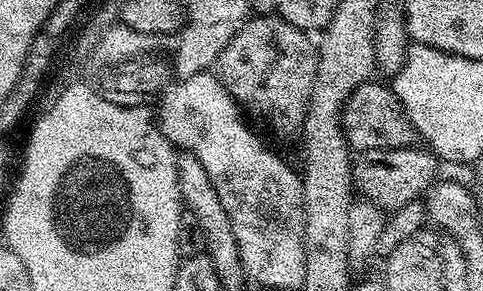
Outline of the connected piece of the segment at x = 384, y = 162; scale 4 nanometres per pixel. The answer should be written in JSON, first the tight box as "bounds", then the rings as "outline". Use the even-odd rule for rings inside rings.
{"bounds":[352,148,437,212],"outline":[[[424,148],[406,150],[365,150],[355,159],[352,180],[367,201],[373,202],[385,212],[402,208],[402,204],[417,201],[437,181],[435,154]]]}

